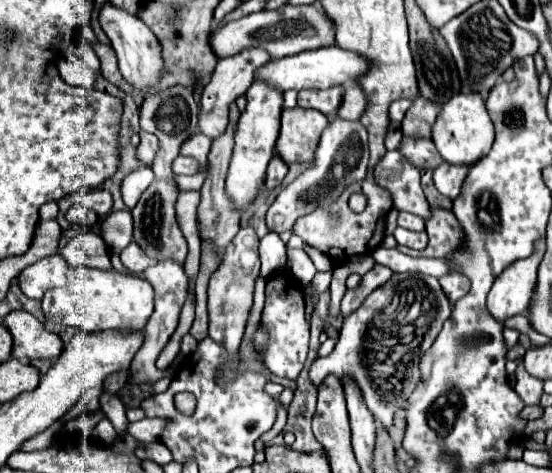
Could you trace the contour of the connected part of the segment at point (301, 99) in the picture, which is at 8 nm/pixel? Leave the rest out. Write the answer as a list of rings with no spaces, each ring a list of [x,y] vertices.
[[[332,86],[328,90],[300,90],[298,92],[298,106],[318,110],[330,118],[338,112],[340,102],[342,102],[342,94],[344,94],[342,86]]]

